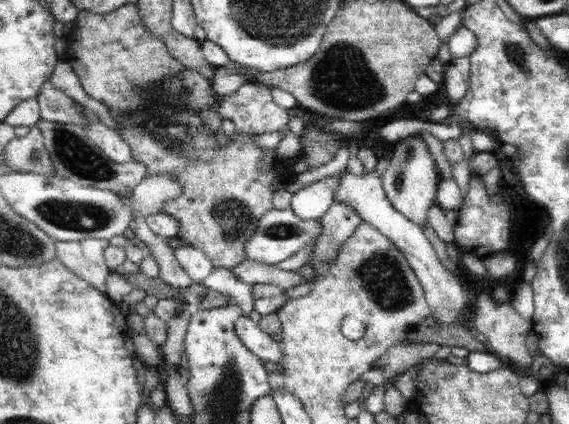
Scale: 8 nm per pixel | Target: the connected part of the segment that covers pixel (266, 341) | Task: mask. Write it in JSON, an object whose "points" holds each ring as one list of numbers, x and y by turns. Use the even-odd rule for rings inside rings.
{"points":[[245,315,237,318,234,329,237,339,257,358,267,360,267,362,279,362,283,358,283,351,281,351,279,342,270,335,263,333,257,323,252,322]]}

